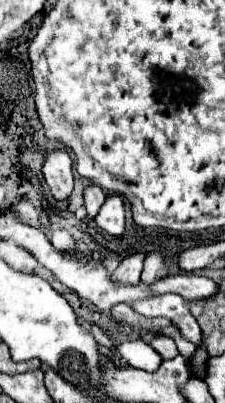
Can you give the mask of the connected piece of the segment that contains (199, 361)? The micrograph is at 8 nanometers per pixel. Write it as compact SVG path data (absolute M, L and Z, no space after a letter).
M200 344L198 348L196 348L196 354L192 356L192 362L194 362L194 366L196 366L196 376L200 376L200 378L204 378L204 368L202 368L202 364L208 360L208 352L206 352L206 348L204 348L204 344Z

